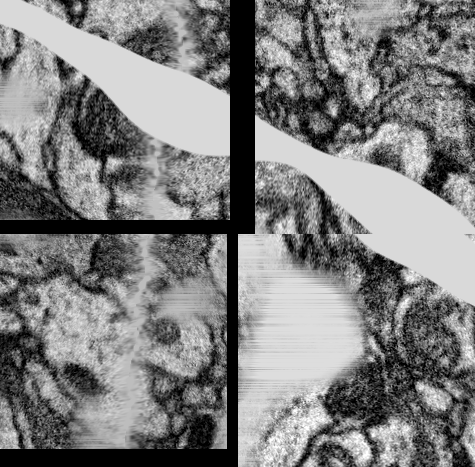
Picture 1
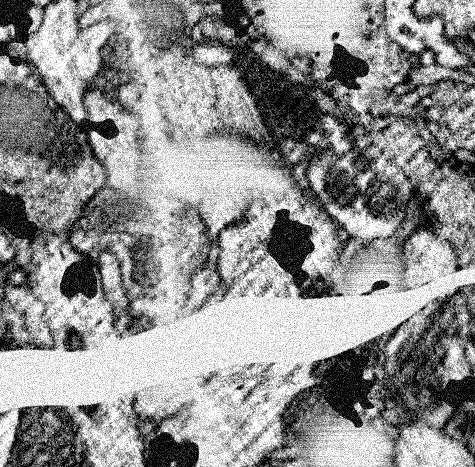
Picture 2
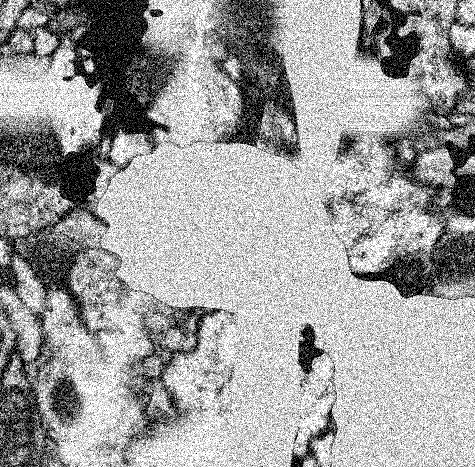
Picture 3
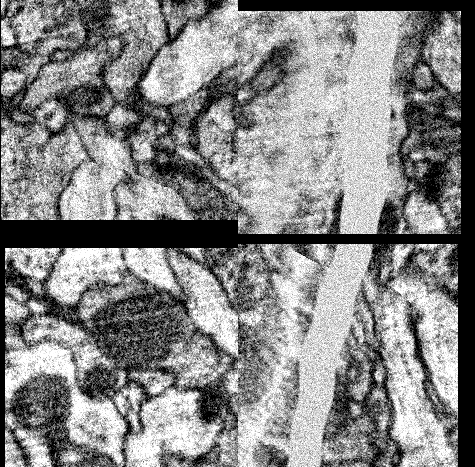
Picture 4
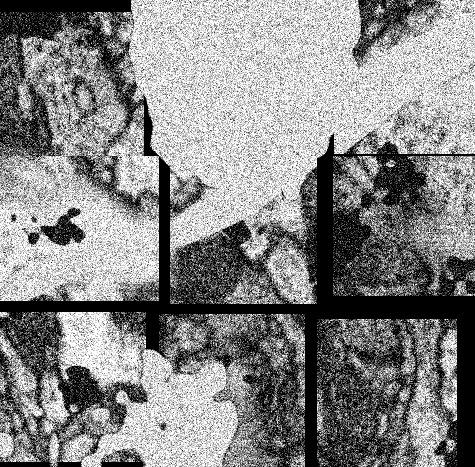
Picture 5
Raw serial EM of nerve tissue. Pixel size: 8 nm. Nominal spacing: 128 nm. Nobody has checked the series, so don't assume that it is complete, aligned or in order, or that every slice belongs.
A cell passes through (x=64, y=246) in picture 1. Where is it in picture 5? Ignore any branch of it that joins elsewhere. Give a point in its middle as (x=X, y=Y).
(x=54, y=54)

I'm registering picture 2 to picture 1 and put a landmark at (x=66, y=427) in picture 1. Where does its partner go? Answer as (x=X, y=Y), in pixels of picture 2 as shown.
(x=57, y=417)

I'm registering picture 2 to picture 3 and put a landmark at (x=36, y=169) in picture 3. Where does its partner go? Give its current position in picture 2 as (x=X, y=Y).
(x=52, y=150)

